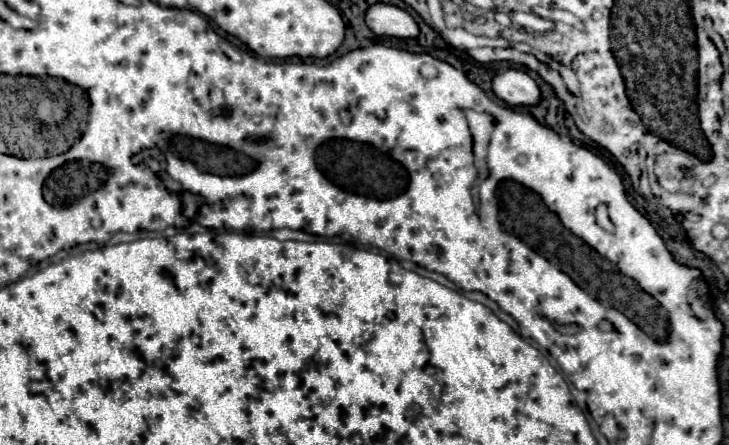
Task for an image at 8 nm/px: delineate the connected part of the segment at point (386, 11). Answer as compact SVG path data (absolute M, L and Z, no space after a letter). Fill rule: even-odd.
M376 3L368 9L366 25L380 37L414 39L420 35L418 23L412 19L408 11L384 3Z

